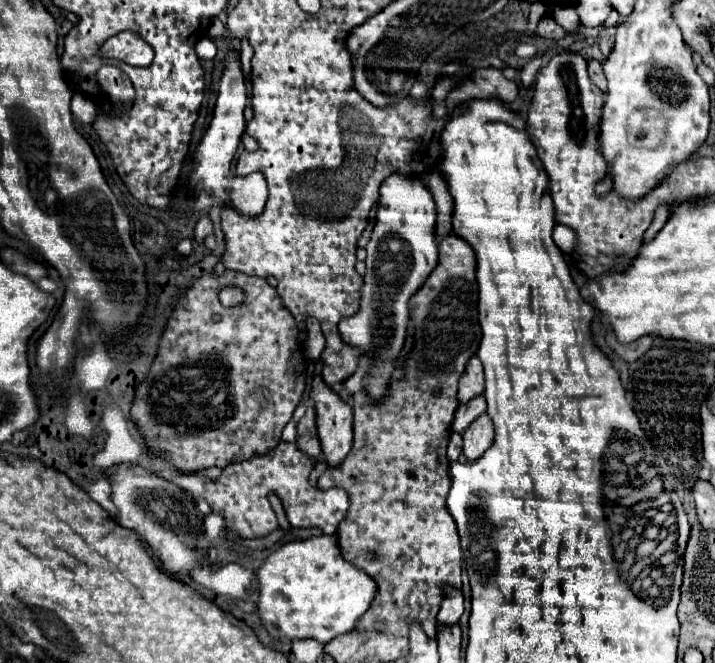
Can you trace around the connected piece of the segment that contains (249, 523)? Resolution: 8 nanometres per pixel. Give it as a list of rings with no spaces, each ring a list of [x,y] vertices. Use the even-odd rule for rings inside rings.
[[[280,442],[266,456],[258,456],[258,458],[250,458],[250,460],[226,466],[216,482],[214,480],[206,482],[206,492],[202,496],[208,502],[212,512],[224,516],[224,522],[226,522],[224,528],[236,532],[242,538],[262,538],[278,528],[276,514],[269,503],[269,495],[273,492],[282,500],[288,522],[294,528],[318,526],[322,528],[324,534],[336,534],[338,524],[328,524],[330,522],[330,492],[310,486],[308,476],[312,468],[314,468],[314,458],[308,458],[308,454],[300,452],[294,442]],[[258,492],[263,494],[262,515],[261,513],[258,515]]]

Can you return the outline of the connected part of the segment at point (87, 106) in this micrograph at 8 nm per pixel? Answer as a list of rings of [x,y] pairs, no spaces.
[[[74,94],[74,98],[71,99],[71,111],[84,124],[92,124],[92,120],[96,118],[96,104],[80,94]]]

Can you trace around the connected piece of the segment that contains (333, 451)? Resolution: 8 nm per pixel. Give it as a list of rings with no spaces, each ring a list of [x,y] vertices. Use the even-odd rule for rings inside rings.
[[[316,376],[312,380],[310,398],[314,400],[316,408],[316,426],[318,426],[318,438],[322,444],[322,452],[326,456],[326,462],[330,466],[338,466],[352,448],[352,408],[322,380],[322,376]]]

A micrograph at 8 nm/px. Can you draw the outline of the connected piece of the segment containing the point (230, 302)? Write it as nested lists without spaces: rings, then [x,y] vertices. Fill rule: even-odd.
[[[230,286],[230,288],[224,288],[222,292],[220,292],[220,302],[222,302],[222,306],[236,306],[236,304],[240,304],[242,302],[242,292],[238,292],[238,288],[234,288],[234,286]]]

